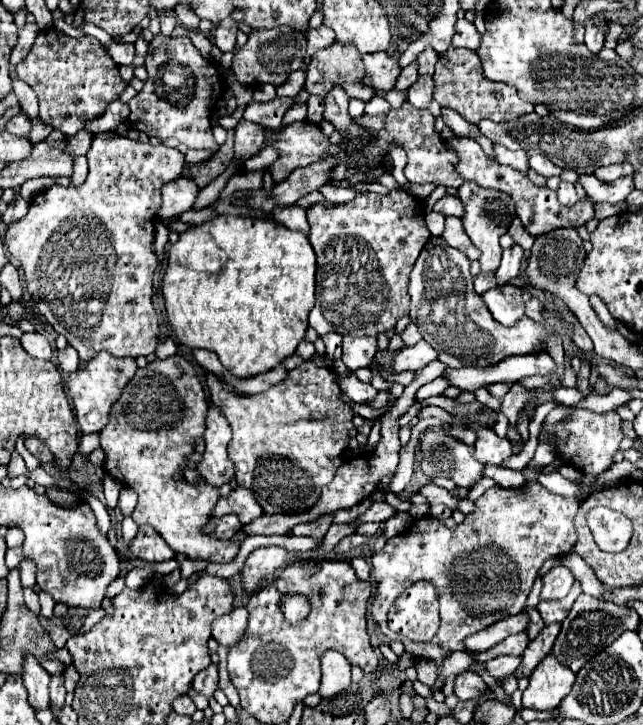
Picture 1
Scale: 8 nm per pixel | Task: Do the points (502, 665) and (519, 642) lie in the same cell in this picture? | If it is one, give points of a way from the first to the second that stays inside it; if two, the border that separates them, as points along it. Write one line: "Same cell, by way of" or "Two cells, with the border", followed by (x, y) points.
Two cells, with the border (483, 663), (489, 662), (490, 660), (493, 660), (494, 658), (503, 655), (521, 656)

